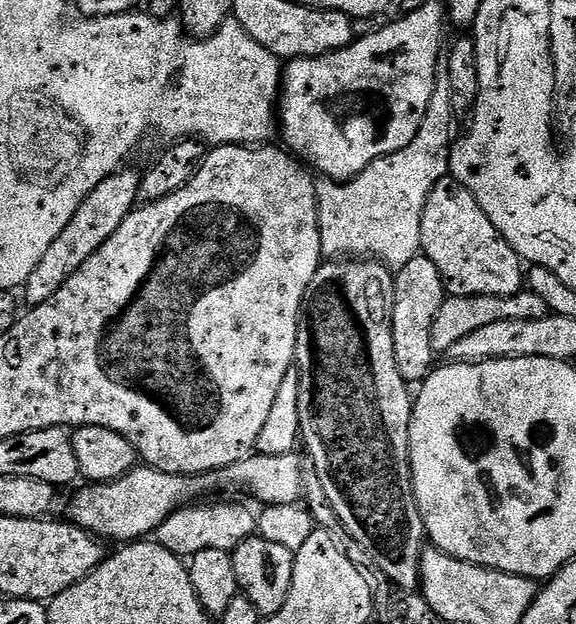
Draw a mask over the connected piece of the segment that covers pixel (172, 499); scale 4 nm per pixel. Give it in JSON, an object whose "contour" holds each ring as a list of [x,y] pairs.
{"contour":[[[266,453],[250,455],[244,461],[236,461],[225,469],[214,469],[211,473],[199,473],[196,477],[182,477],[179,473],[164,473],[158,469],[137,467],[126,477],[110,483],[89,483],[73,497],[73,506],[69,509],[68,520],[93,534],[98,539],[121,541],[119,543],[137,543],[148,535],[156,534],[157,529],[168,517],[182,507],[188,506],[196,497],[205,497],[208,493],[217,493],[220,489],[246,489],[253,497],[262,501],[261,505],[268,506],[296,506],[301,497],[301,461],[297,455],[272,457]]]}

